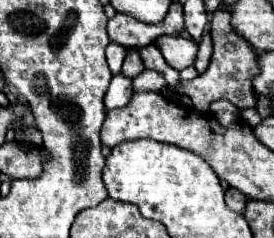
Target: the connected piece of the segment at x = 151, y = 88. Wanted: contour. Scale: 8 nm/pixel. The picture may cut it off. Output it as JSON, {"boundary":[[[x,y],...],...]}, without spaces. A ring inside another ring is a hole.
{"boundary":[[[144,70],[136,78],[132,78],[134,92],[160,92],[164,86],[166,86],[166,82],[164,82],[162,74],[152,72],[152,70]]]}

